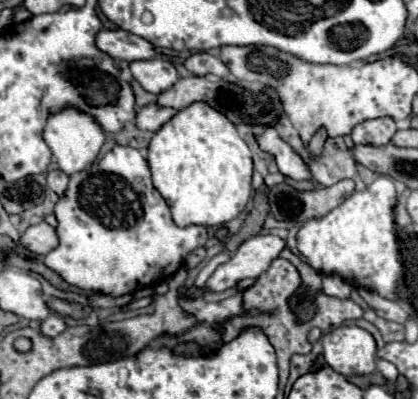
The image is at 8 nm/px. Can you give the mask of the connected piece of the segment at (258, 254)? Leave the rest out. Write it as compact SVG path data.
M257 234L249 238L225 264L217 266L203 288L207 292L223 292L243 278L259 278L269 268L271 260L281 254L283 246L285 242L275 234Z

